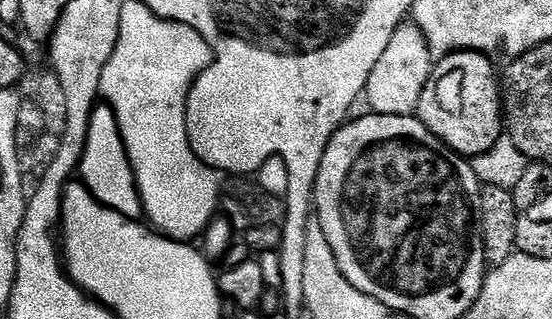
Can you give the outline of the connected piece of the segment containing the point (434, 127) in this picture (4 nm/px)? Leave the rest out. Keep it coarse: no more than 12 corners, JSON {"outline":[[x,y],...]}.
{"outline":[[481,51],[433,64],[416,112],[463,157],[503,138],[500,79]]}

